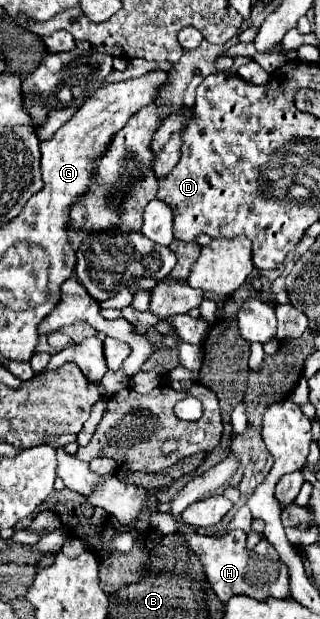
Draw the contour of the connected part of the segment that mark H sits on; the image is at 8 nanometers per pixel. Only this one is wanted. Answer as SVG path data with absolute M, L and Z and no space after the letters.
M181 523L181 535L185 535L189 549L193 549L195 555L199 555L207 581L215 595L225 603L233 595L245 595L249 593L251 599L289 599L291 597L291 587L289 587L289 569L287 565L279 559L275 547L267 541L261 539L257 547L251 551L245 549L245 533L243 531L227 531L221 537L205 537L195 531L191 531L187 525Z

